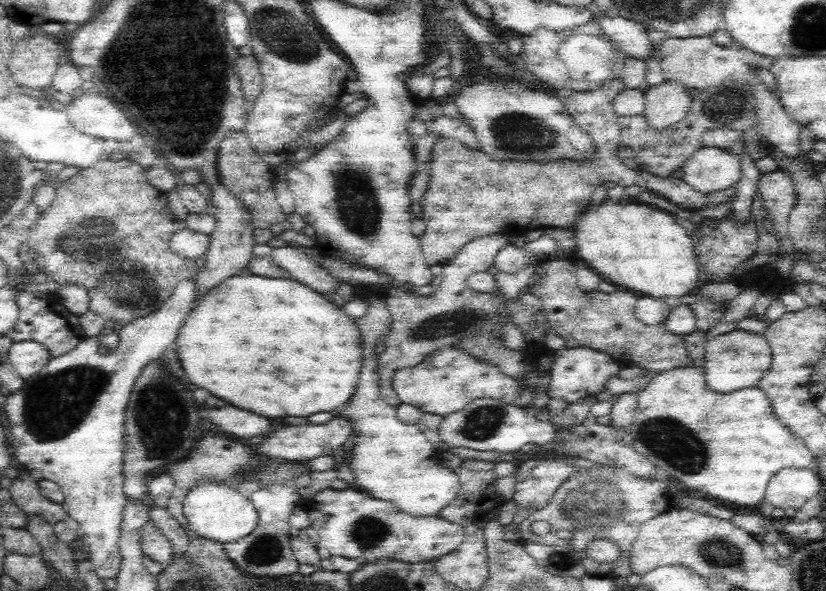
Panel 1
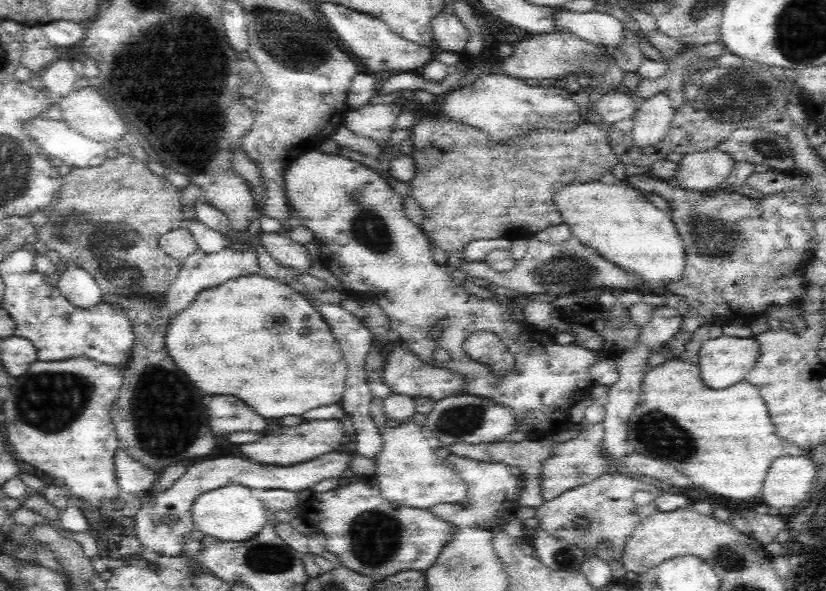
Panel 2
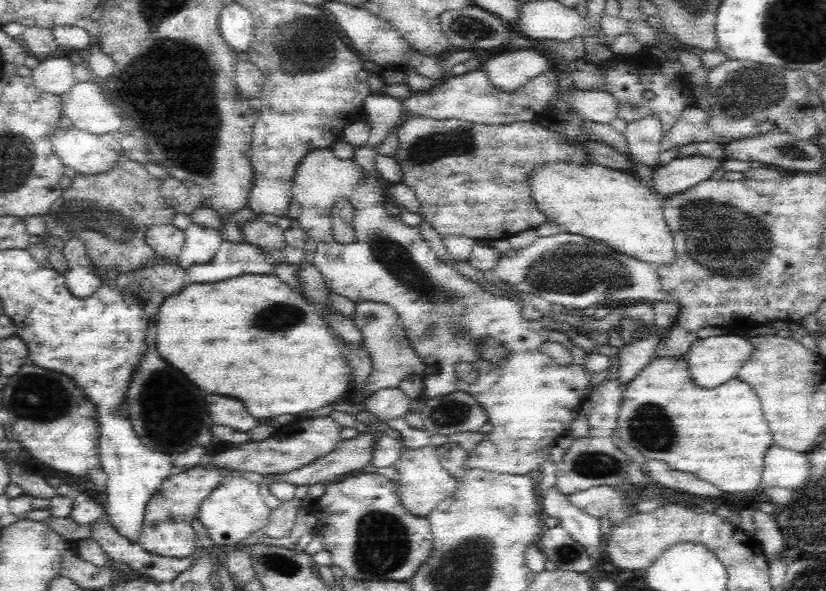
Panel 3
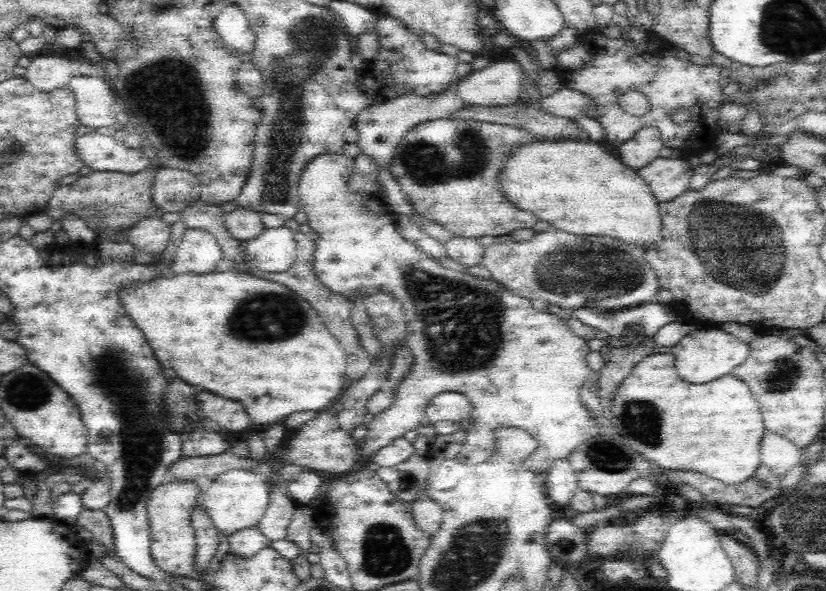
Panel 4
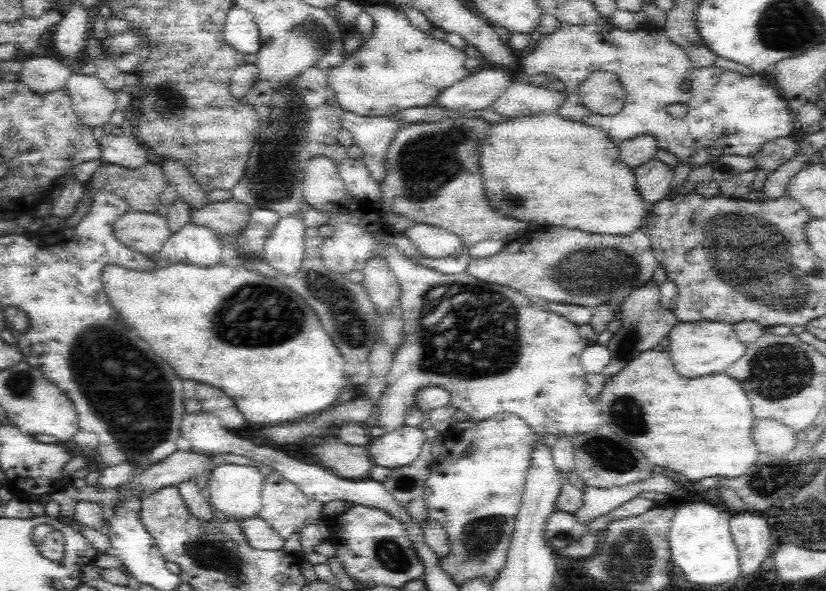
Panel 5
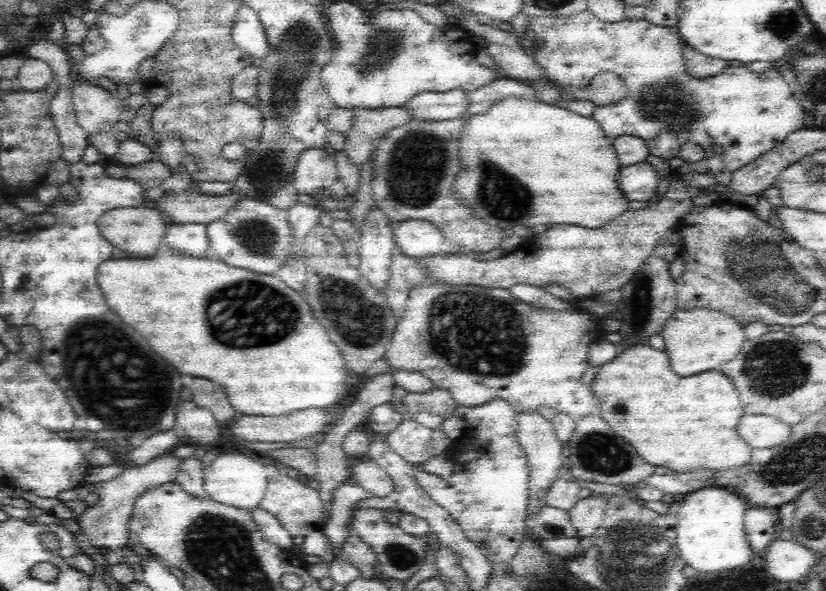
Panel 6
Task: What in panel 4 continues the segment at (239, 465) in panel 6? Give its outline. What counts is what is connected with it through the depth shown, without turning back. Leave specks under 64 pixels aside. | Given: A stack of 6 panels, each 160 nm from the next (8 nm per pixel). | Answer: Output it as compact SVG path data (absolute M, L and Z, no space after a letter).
M240 469L225 471L214 478L213 483L208 490L203 492L203 495L204 509L206 509L206 513L208 513L208 516L212 519L212 523L214 523L214 529L218 533L218 539L222 536L227 539L239 533L240 530L256 527L260 520L264 518L269 507L268 487L266 487L263 477L259 476L255 471L243 471Z

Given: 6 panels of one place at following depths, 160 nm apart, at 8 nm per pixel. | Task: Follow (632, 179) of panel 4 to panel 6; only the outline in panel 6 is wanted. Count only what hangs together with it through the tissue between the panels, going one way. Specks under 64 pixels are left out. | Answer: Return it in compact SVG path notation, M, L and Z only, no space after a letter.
M505 98L496 102L494 106L484 115L472 115L472 117L464 124L463 133L460 137L459 157L463 164L463 169L455 178L455 195L463 200L466 206L475 212L478 218L492 226L499 226L506 231L510 231L512 226L516 224L524 224L524 226L536 226L537 224L551 225L576 225L584 226L591 229L599 229L609 222L616 222L620 216L628 212L628 203L630 200L626 198L623 190L619 187L619 172L623 167L619 163L613 144L613 139L608 138L604 134L602 127L598 122L586 116L580 116L576 112L570 111L556 106L555 104L544 103L534 99L525 98Z

